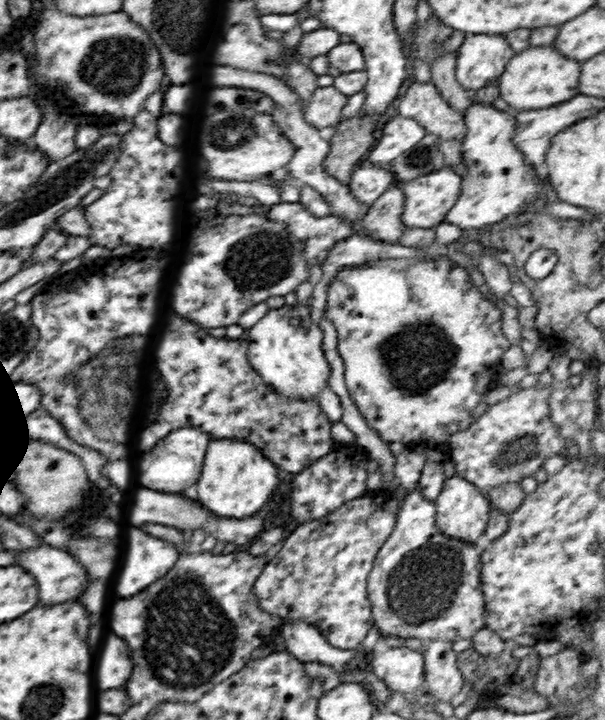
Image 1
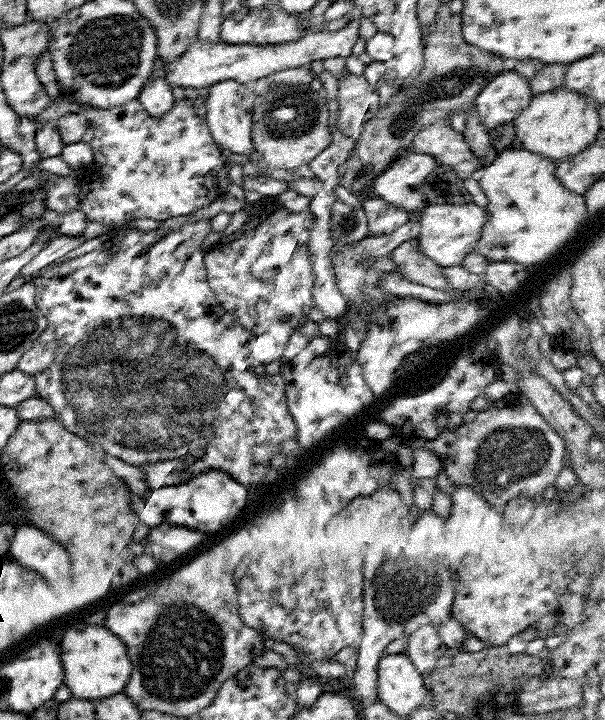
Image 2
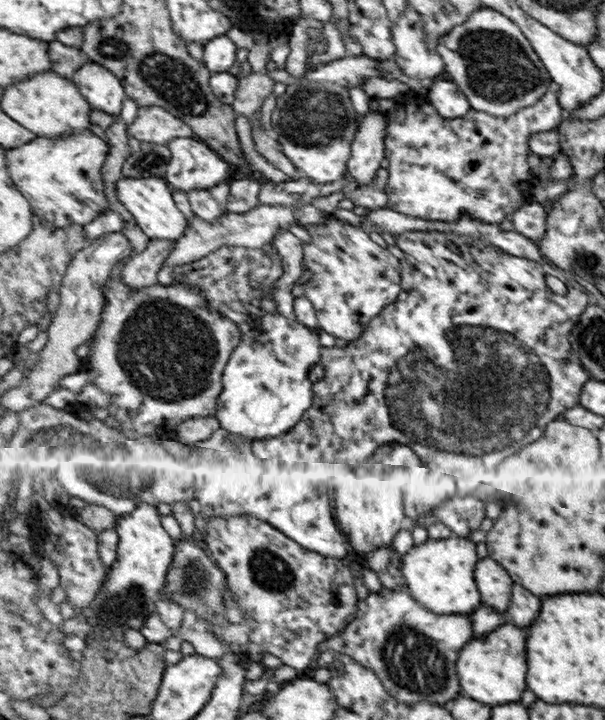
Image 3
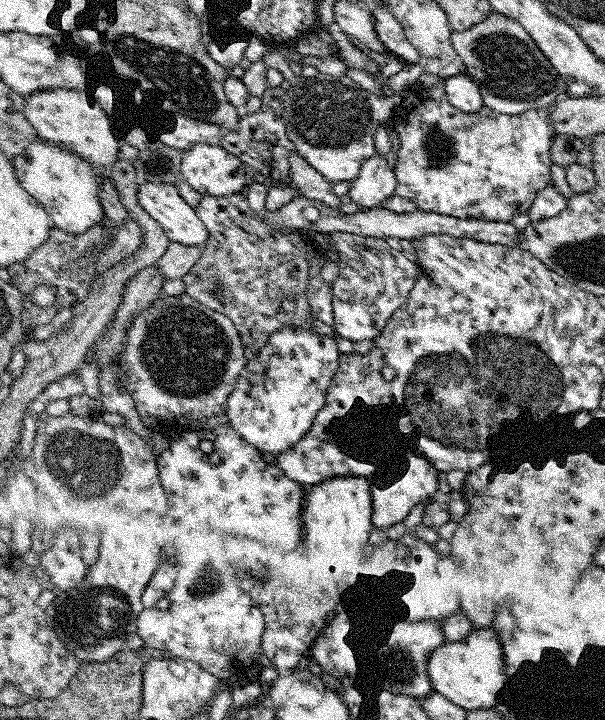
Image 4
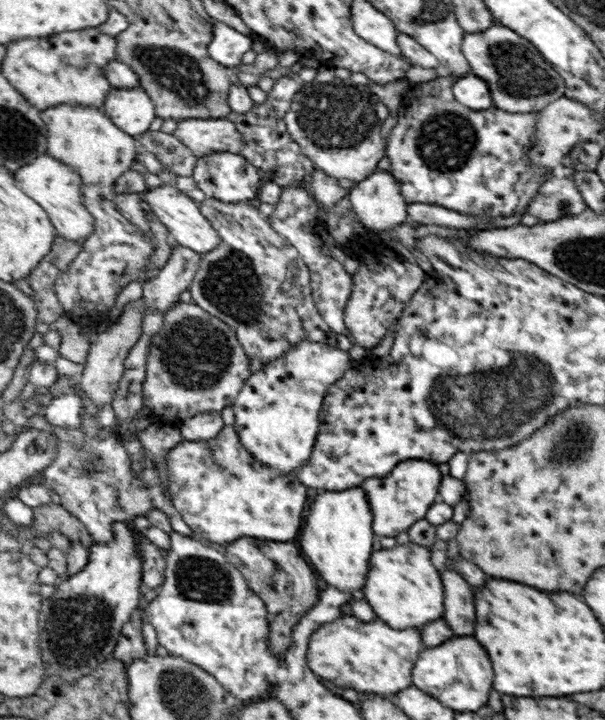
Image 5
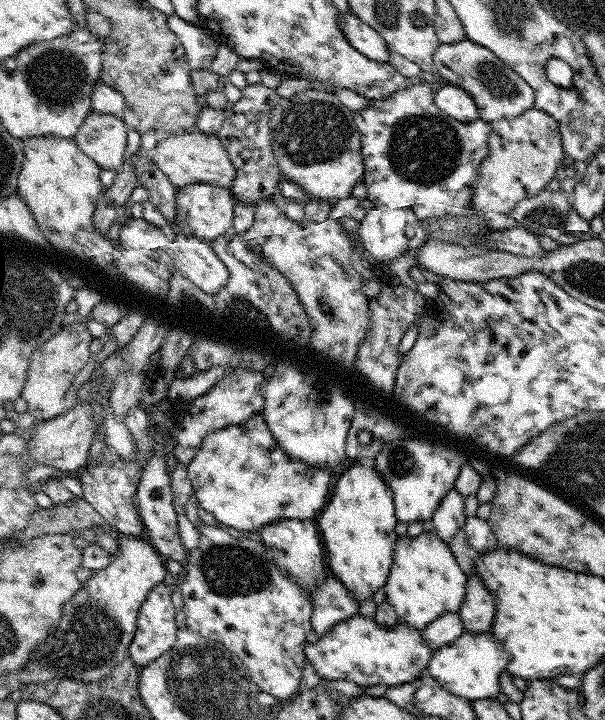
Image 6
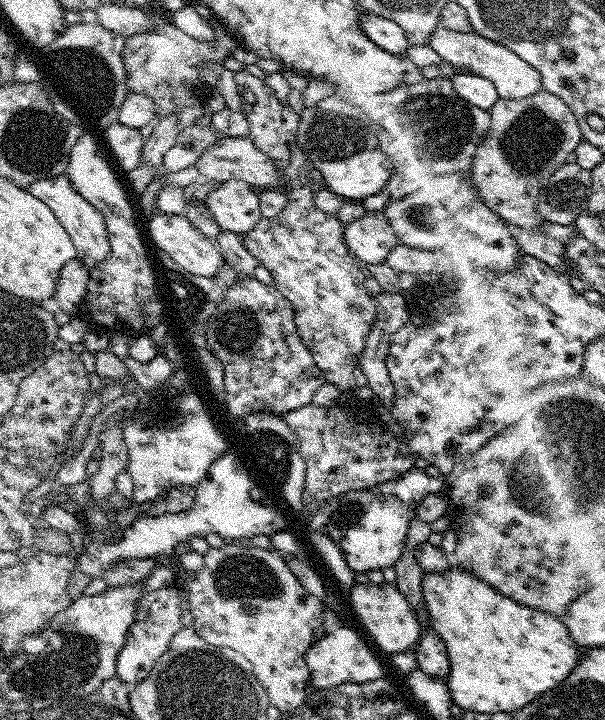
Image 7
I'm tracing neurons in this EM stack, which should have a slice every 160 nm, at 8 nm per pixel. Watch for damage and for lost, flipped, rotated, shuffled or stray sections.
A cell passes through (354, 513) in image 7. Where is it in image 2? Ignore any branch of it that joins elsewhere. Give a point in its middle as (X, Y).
(210, 503)

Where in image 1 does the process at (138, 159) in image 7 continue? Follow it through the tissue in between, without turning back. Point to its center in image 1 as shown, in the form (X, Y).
(478, 59)

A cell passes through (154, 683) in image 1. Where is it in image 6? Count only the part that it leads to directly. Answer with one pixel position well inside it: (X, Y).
(358, 651)

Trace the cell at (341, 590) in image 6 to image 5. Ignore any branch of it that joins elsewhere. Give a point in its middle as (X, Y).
(320, 714)

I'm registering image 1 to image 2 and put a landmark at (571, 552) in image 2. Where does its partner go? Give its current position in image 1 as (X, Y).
(591, 550)

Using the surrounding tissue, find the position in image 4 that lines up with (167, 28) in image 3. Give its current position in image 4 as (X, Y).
(181, 27)

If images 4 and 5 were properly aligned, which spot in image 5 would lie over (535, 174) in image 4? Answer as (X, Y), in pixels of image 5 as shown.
(542, 176)

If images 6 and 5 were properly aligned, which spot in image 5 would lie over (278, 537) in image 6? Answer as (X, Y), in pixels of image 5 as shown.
(253, 551)

